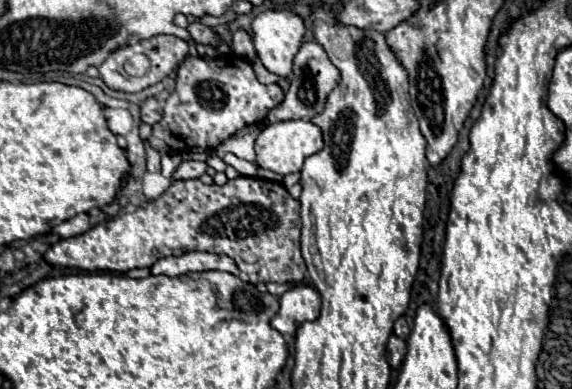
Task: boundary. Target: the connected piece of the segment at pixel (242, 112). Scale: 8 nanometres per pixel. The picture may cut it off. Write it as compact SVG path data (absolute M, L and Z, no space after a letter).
M188 57L178 67L176 87L166 99L164 117L152 127L152 137L148 141L154 149L164 153L182 153L196 145L214 149L242 127L264 121L268 111L280 105L282 99L284 91L280 85L262 85L252 65L244 59L218 57L206 61L202 57Z

